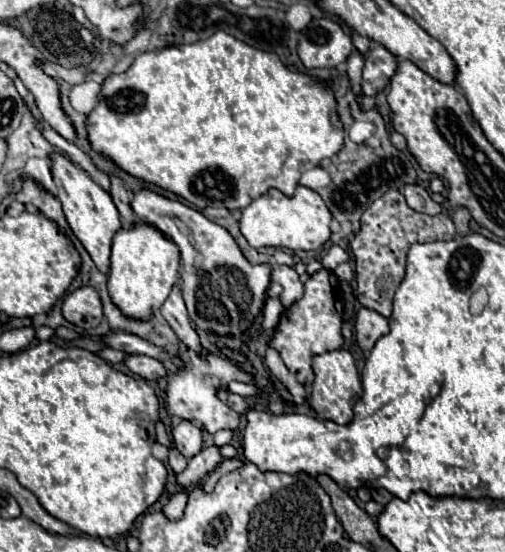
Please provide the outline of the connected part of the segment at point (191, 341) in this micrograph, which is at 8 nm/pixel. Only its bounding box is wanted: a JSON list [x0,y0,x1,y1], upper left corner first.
[160,286,202,352]

